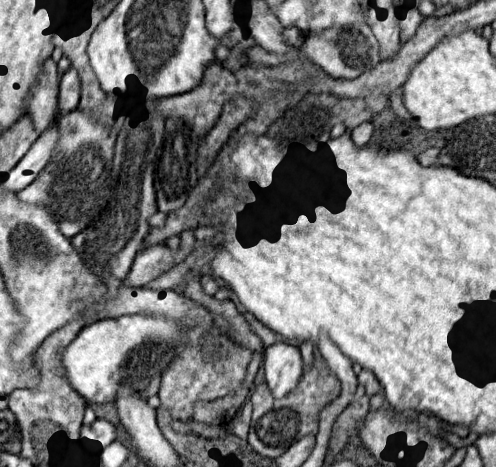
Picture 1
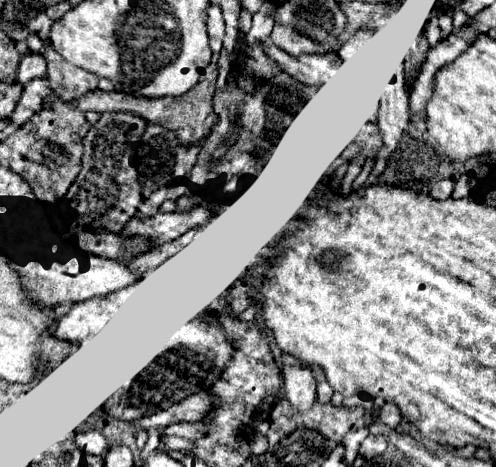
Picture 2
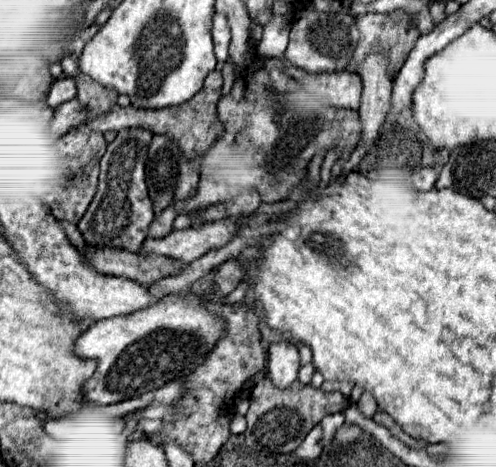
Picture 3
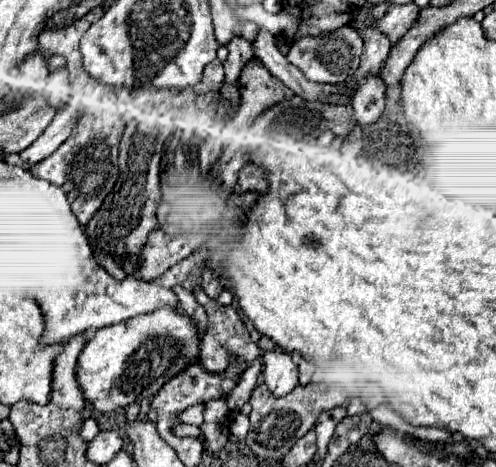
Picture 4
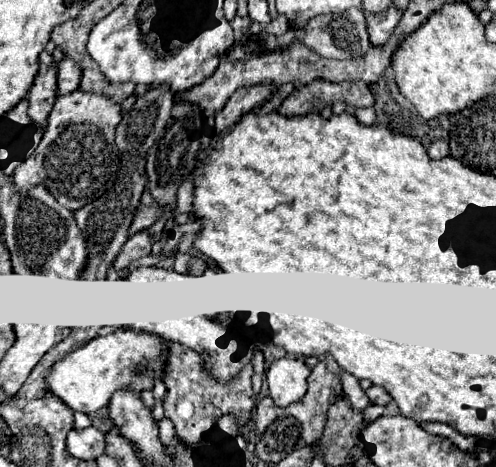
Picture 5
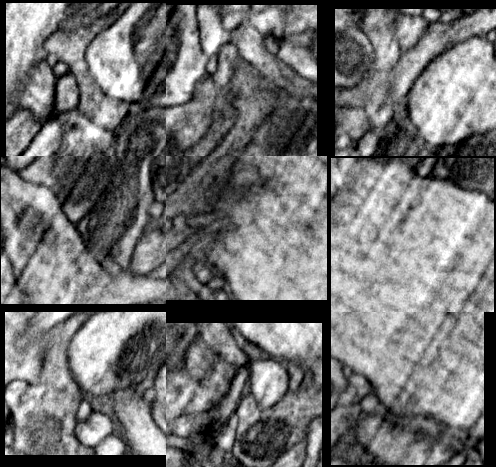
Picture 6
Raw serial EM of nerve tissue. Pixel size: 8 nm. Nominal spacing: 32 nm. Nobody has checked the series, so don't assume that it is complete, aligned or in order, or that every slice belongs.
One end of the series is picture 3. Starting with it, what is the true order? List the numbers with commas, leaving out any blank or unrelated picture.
3, 2, 4, 6, 1, 5

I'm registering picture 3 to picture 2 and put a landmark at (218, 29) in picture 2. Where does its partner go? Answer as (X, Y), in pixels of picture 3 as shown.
(223, 37)

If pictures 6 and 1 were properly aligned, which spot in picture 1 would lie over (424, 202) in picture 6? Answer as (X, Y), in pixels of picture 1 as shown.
(426, 192)

